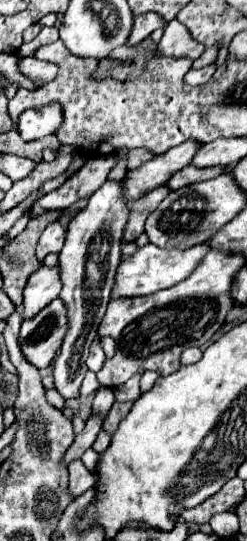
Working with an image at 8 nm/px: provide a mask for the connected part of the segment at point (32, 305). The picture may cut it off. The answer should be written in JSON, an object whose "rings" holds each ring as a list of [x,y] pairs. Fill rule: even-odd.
{"rings":[[[41,266],[31,274],[25,290],[23,290],[23,316],[29,318],[43,310],[53,298],[61,292],[61,270],[59,266]]]}

